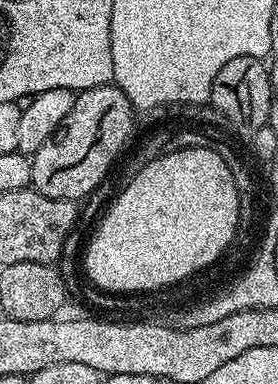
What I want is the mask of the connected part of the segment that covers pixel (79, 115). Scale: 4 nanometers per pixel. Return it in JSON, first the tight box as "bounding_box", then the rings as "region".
{"bounding_box":[31,84,134,202],"region":[[[115,84],[106,86],[95,86],[89,90],[82,90],[76,94],[74,108],[70,108],[66,120],[38,148],[38,152],[31,155],[32,160],[32,184],[31,189],[42,192],[42,196],[50,196],[58,200],[76,202],[87,196],[91,190],[96,190],[100,186],[100,181],[108,174],[108,169],[116,162],[116,157],[120,154],[120,149],[124,146],[124,141],[128,138],[128,133],[132,130],[132,114],[134,108],[130,100],[125,96]]]}

